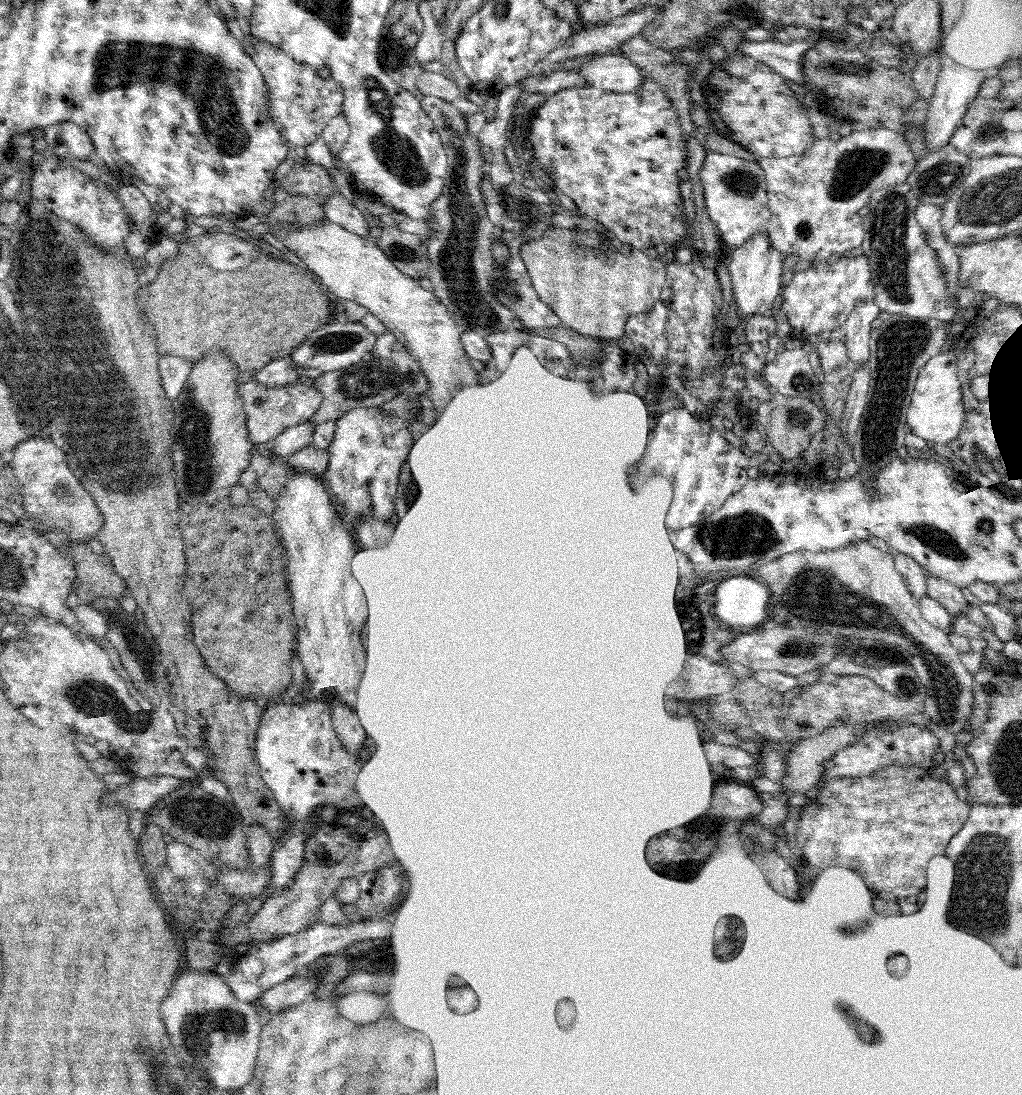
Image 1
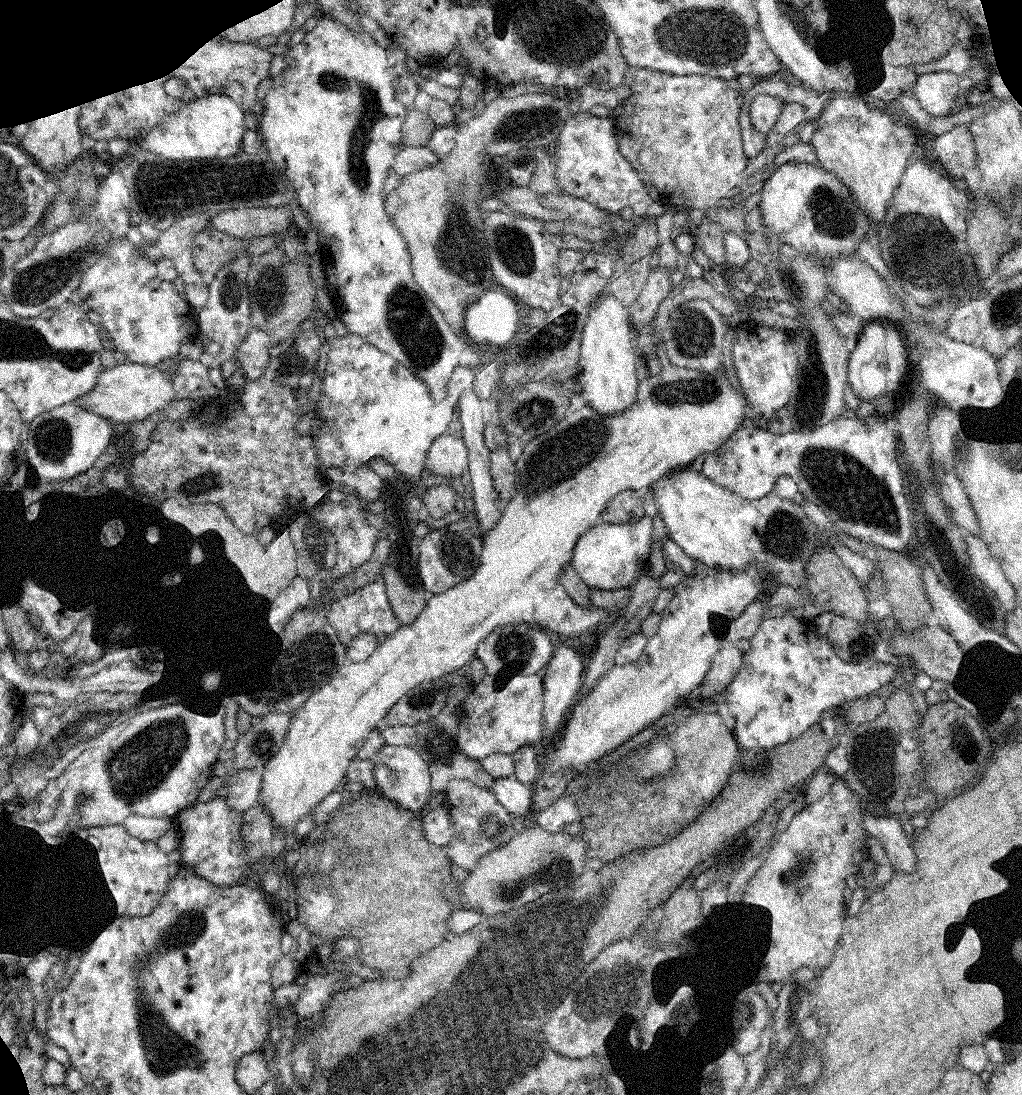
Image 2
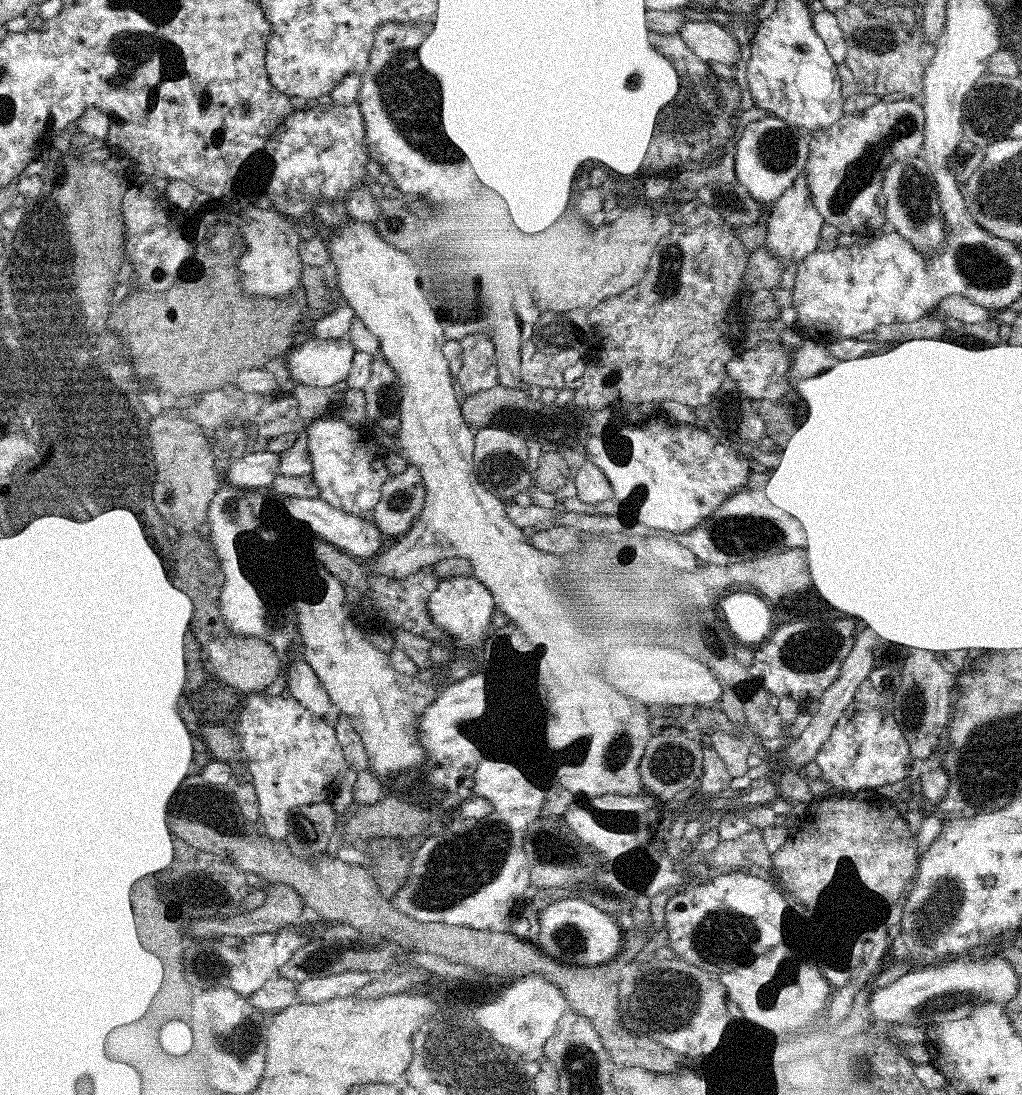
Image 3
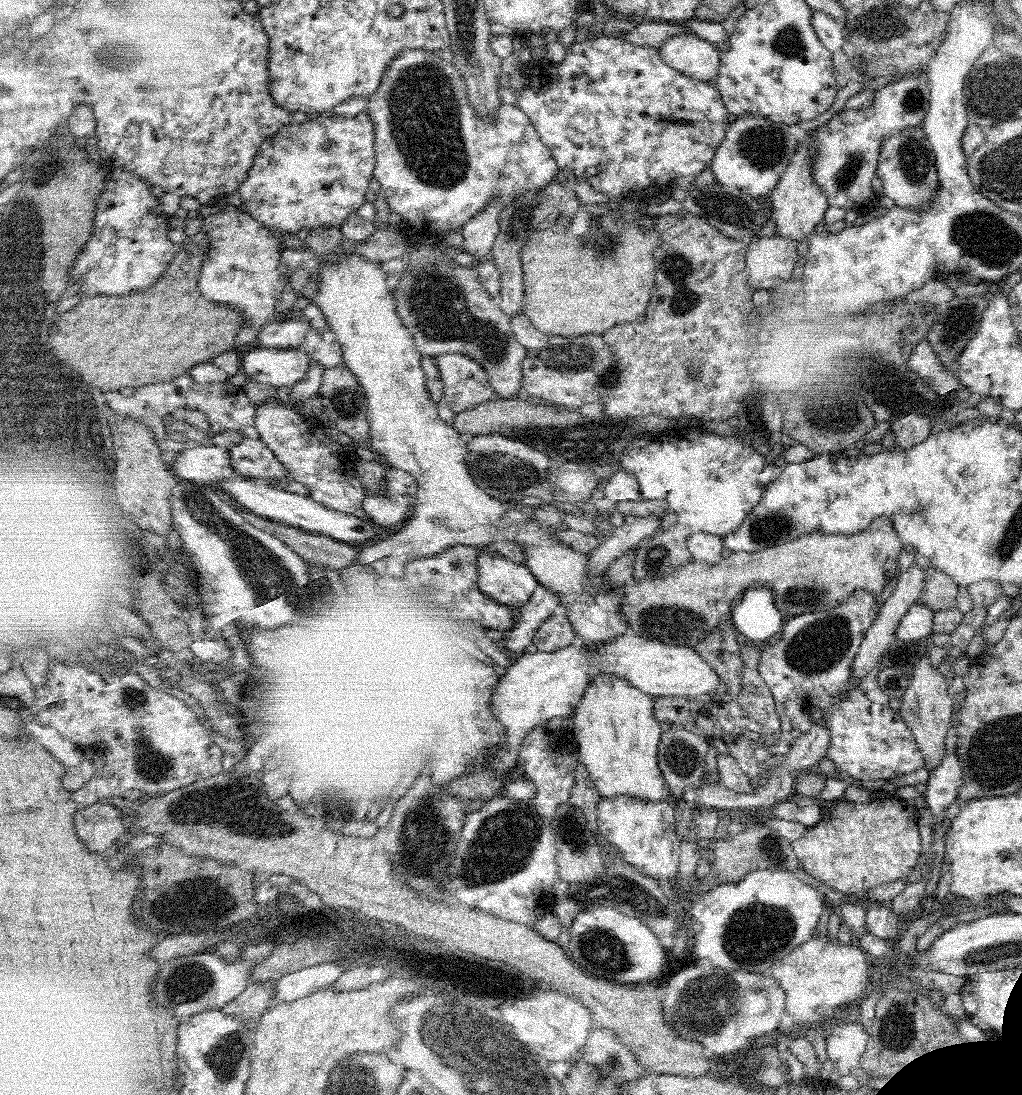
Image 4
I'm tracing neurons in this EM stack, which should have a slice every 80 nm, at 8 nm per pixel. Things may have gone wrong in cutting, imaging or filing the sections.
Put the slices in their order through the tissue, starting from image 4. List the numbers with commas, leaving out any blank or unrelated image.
4, 3, 2, 1

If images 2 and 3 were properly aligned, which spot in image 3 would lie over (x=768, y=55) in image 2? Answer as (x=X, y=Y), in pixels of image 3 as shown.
(x=901, y=971)

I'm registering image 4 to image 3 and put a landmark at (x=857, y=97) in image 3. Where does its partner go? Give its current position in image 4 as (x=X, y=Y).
(x=854, y=87)

